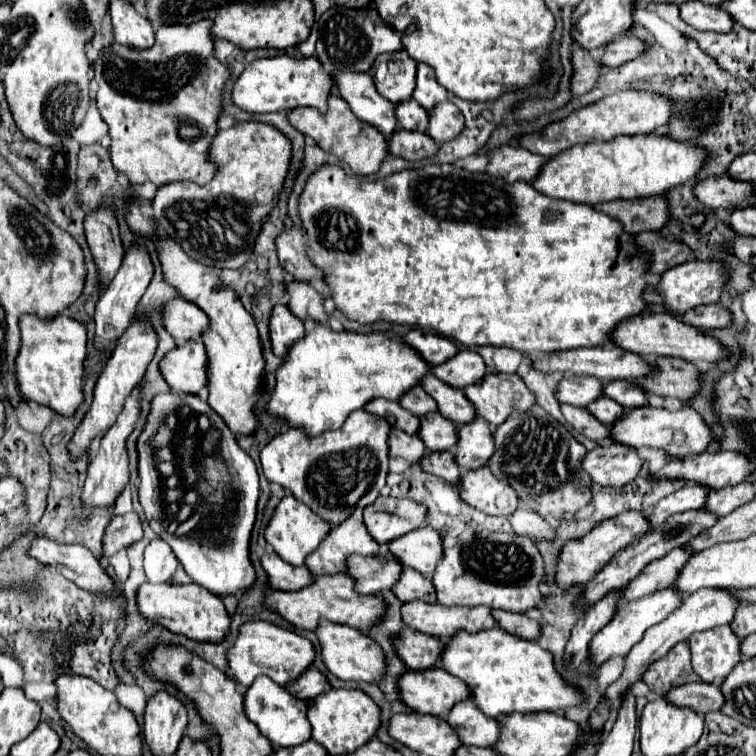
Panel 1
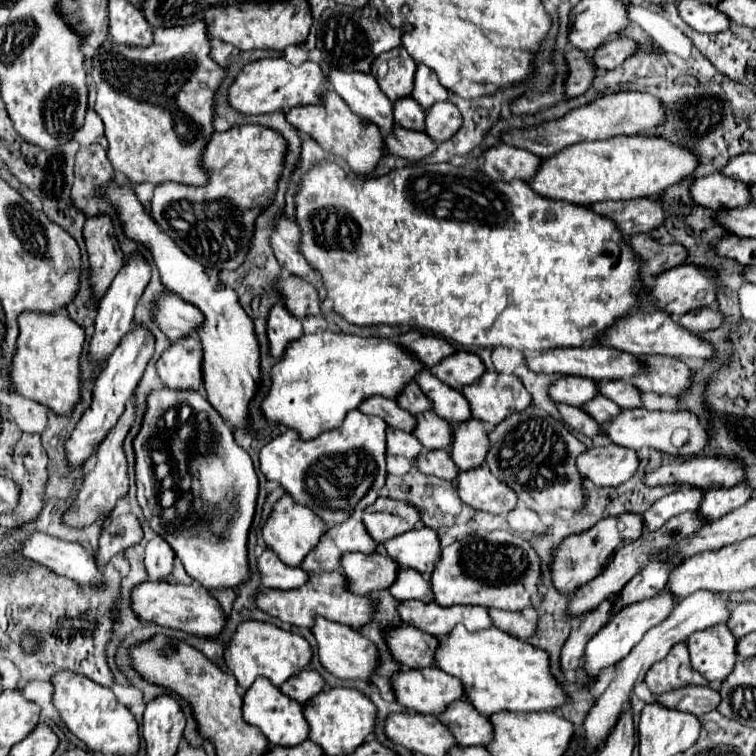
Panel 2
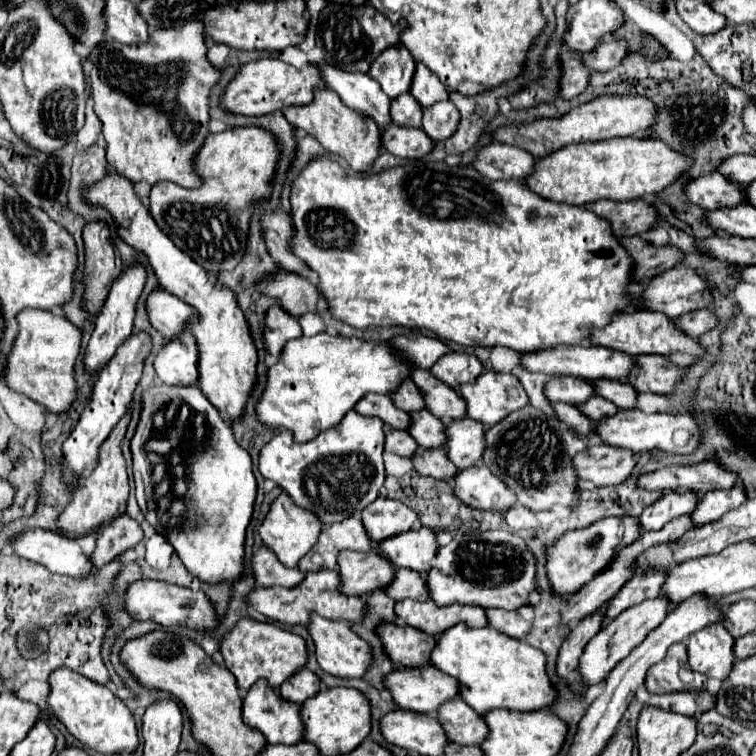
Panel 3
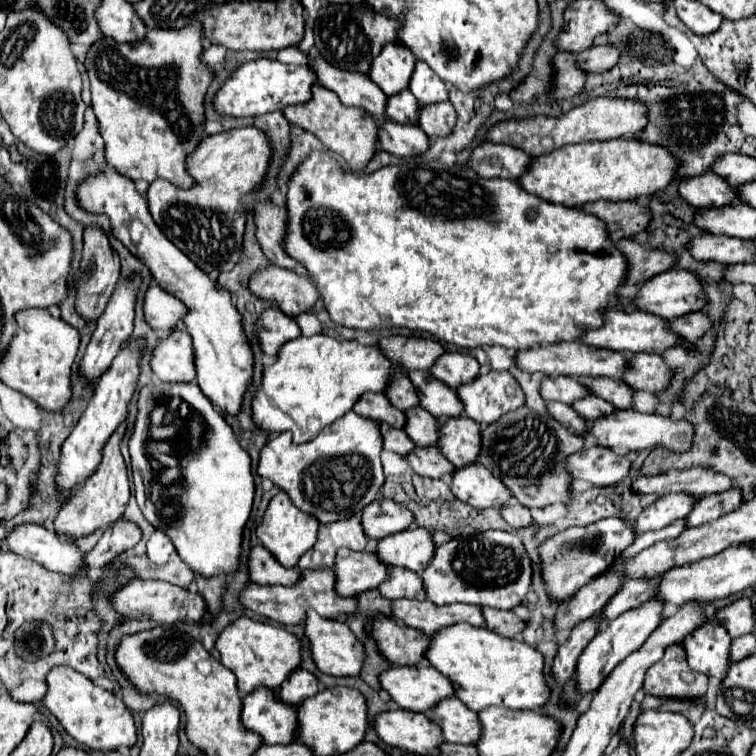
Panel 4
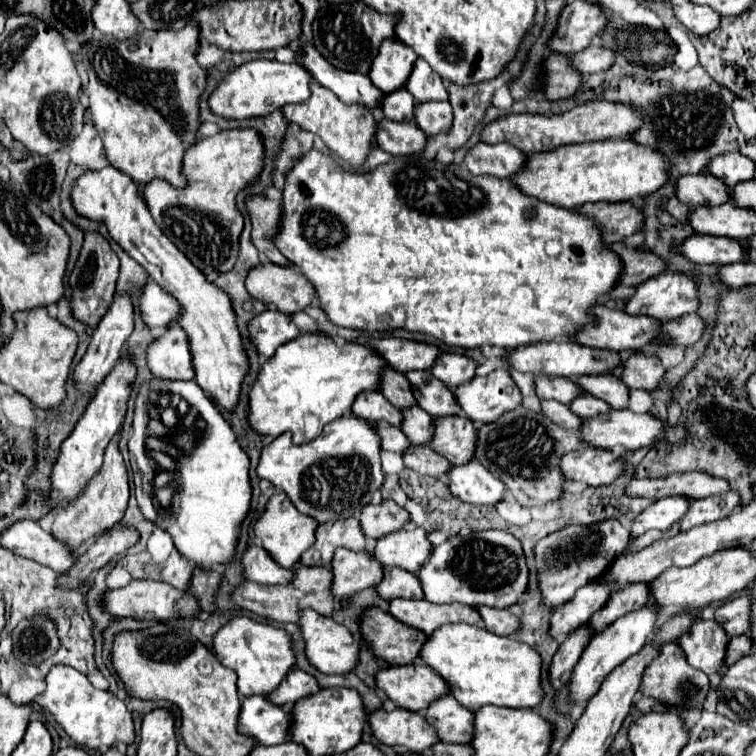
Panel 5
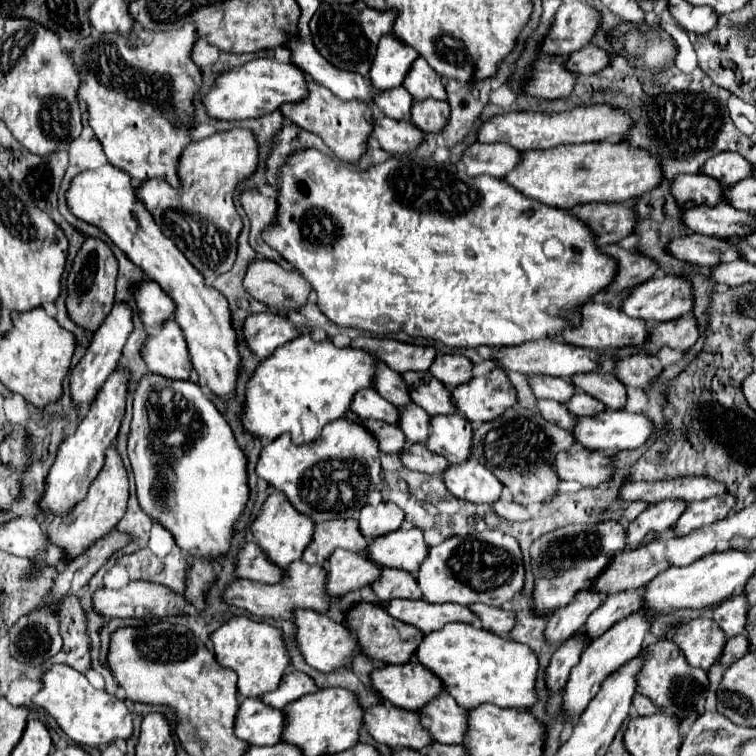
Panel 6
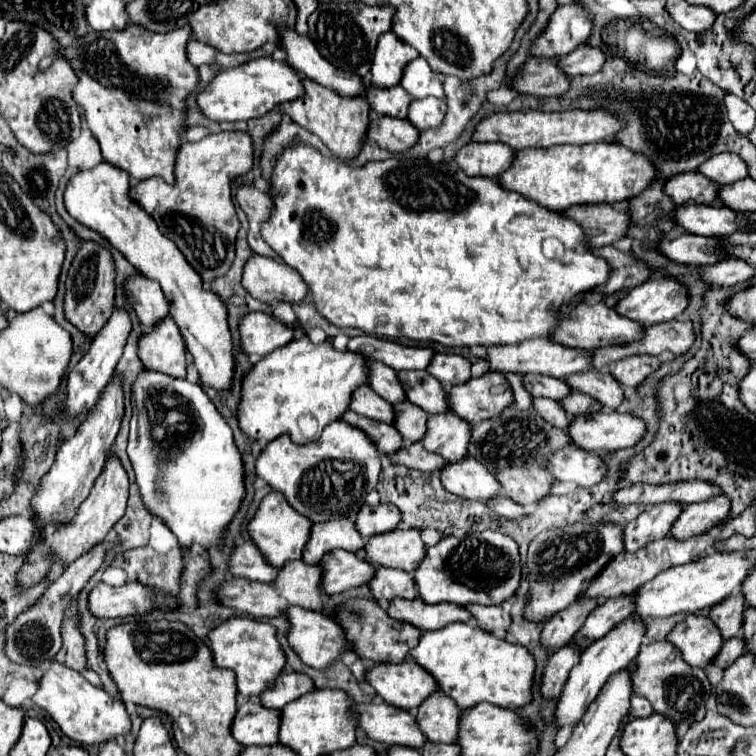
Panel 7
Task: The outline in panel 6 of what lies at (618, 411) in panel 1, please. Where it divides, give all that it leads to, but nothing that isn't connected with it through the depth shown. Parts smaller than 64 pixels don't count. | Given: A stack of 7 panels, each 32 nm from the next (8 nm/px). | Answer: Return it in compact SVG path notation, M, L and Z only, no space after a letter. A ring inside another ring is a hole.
M578 390L578 394L574 394L574 398L570 398L570 402L566 402L566 408L574 414L574 416L594 416L594 414L600 414L606 410L606 406L592 398L590 394L584 394Z

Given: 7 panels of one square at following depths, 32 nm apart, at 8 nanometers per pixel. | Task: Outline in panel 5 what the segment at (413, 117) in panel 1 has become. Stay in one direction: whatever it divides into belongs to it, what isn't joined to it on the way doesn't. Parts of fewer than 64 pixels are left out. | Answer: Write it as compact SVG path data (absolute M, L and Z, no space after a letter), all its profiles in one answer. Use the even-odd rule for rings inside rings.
M398 90L398 94L386 94L386 106L382 106L382 112L390 120L408 122L414 120L414 106L414 96L408 90Z

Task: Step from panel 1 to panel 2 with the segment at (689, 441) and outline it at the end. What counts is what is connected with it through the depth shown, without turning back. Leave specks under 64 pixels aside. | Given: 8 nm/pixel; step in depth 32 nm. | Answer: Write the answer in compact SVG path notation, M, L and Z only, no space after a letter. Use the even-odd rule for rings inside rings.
M622 410L614 422L610 422L606 428L606 436L618 444L632 450L642 448L656 448L672 456L692 456L706 448L708 444L708 430L700 422L700 418L690 410L676 410L676 412L662 412L662 410Z

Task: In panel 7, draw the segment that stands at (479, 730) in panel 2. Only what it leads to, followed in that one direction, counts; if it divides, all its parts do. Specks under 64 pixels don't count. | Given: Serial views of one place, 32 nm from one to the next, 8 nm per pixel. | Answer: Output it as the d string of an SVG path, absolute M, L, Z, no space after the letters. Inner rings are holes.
M442 692L432 694L416 710L416 722L430 742L456 744L460 734L460 718L462 710L456 706L456 702L450 696Z

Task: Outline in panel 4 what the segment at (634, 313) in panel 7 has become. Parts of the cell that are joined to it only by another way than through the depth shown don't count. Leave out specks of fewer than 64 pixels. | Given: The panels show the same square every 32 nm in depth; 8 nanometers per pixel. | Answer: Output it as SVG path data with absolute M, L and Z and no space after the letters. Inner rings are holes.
M672 268L672 270L666 270L662 274L650 278L650 282L646 282L642 286L642 290L638 292L638 296L634 300L634 308L642 310L642 312L658 314L666 320L674 320L678 316L702 310L706 304L708 304L708 298L706 298L700 278L696 274L692 274L690 270L682 270L682 268Z

